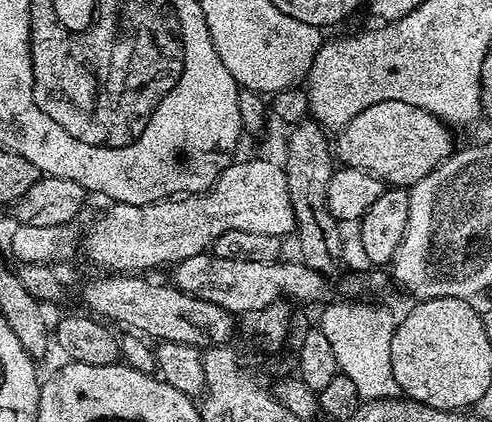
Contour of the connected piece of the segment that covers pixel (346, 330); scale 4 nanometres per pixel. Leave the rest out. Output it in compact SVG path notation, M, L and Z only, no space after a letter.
M340 302L344 304L323 305L319 331L330 338L330 347L334 349L334 358L340 372L344 373L357 386L361 401L390 400L401 395L398 382L394 382L394 370L390 366L390 342L398 323L397 313L388 308L378 308L364 302Z

